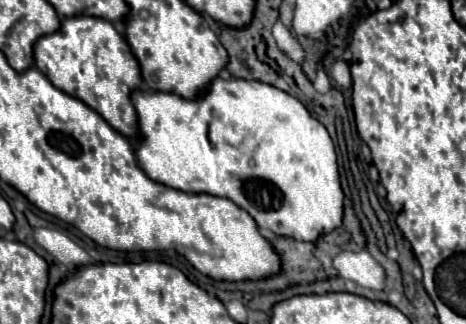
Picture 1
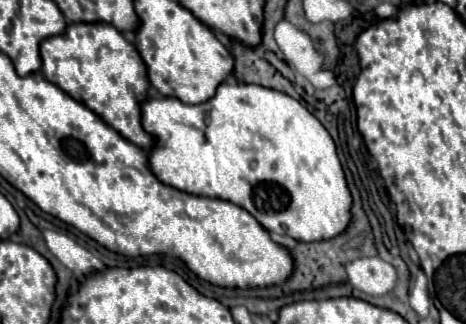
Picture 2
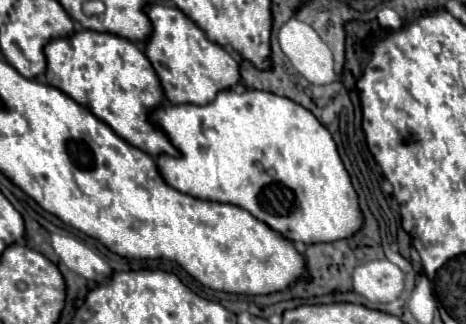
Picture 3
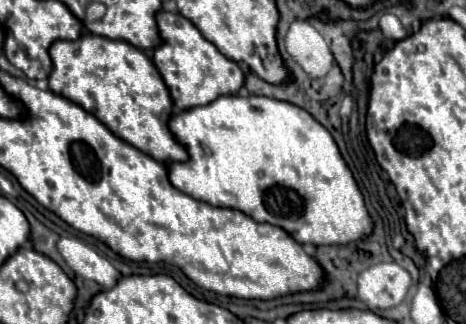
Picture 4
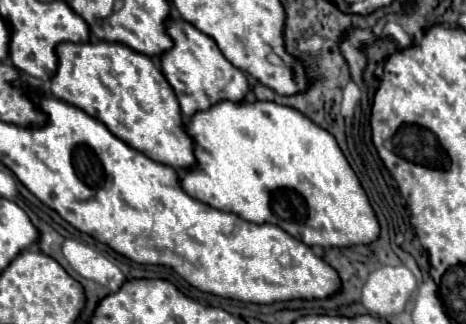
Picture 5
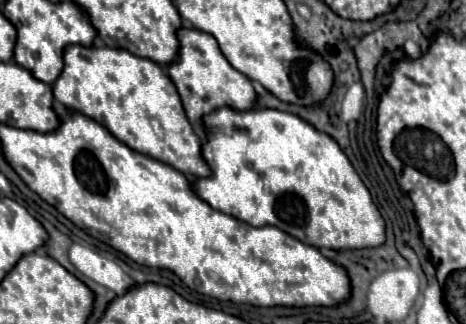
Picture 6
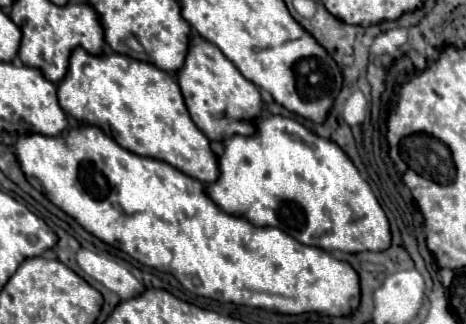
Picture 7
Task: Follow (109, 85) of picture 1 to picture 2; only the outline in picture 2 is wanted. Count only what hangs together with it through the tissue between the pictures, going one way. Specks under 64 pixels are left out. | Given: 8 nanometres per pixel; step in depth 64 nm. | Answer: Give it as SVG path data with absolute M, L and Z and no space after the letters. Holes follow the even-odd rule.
M72 22L62 34L42 40L40 58L40 70L46 80L92 108L92 112L132 144L144 150L152 146L152 138L140 124L140 102L144 102L148 94L146 66L134 44L124 38L122 32L106 22Z

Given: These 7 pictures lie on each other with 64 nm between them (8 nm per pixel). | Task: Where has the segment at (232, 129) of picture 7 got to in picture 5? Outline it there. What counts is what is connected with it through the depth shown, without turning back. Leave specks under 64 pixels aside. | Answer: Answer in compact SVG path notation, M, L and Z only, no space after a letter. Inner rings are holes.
M168 18L166 34L172 38L174 46L160 54L160 66L168 84L174 88L184 118L190 118L194 112L206 110L220 100L240 102L246 96L250 88L246 74L224 58L212 38L182 18Z

